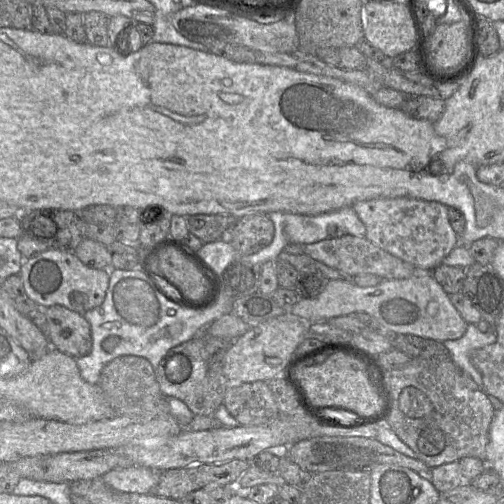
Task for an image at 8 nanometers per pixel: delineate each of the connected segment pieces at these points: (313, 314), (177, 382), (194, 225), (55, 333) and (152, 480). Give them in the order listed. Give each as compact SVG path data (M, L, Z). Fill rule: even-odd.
M419 272L400 280L384 280L371 287L359 287L350 279L329 280L317 297L298 299L289 310L308 324L365 312L396 334L414 335L441 343L459 339L467 327L467 322L431 272Z
M205 329L170 349L156 370L156 379L163 394L184 402L194 415L214 416L217 408L224 403L226 380L222 372L222 361L231 343L208 335Z
M196 214L184 216L190 233L200 238L204 244L221 239L223 232L232 227L235 218L230 215L204 215Z
M60 305L45 308L46 337L51 348L75 359L92 349L91 327L84 315Z
M130 466L108 471L101 479L117 492L147 494L154 491L159 482L160 473L142 466Z

